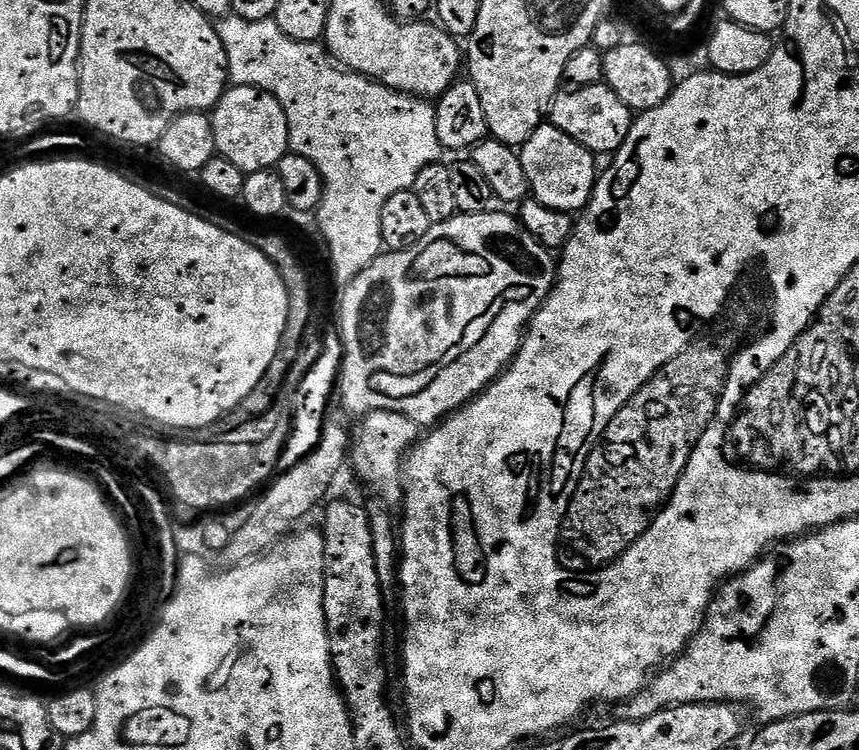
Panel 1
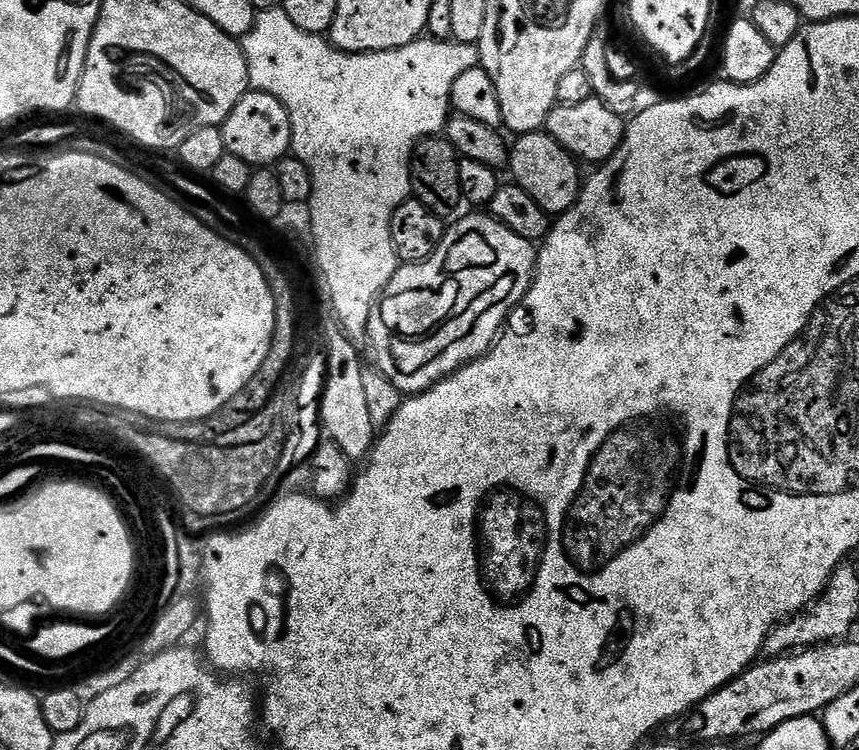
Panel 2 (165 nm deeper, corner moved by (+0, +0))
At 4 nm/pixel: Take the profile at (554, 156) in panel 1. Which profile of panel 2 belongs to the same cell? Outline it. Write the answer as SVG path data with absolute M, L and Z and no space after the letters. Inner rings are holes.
M544 130L516 136L510 148L508 168L512 172L511 179L549 214L565 212L579 198L582 187L579 167L576 157L558 146L558 142Z

